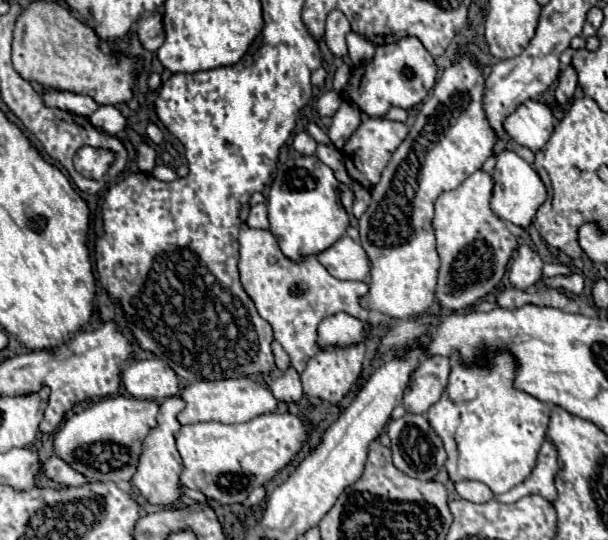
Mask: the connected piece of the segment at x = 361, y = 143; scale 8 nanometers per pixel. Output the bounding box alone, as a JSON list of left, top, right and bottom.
[342,118,408,190]

